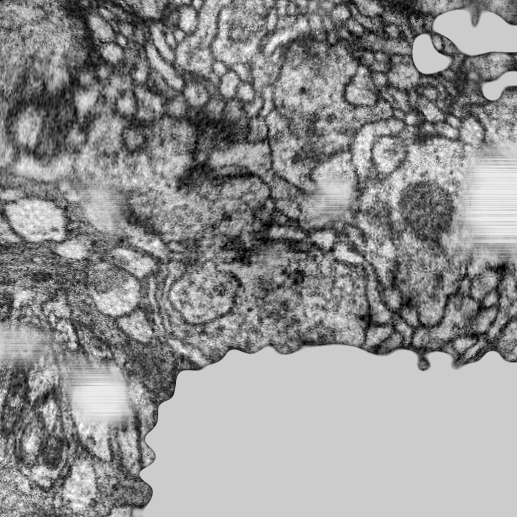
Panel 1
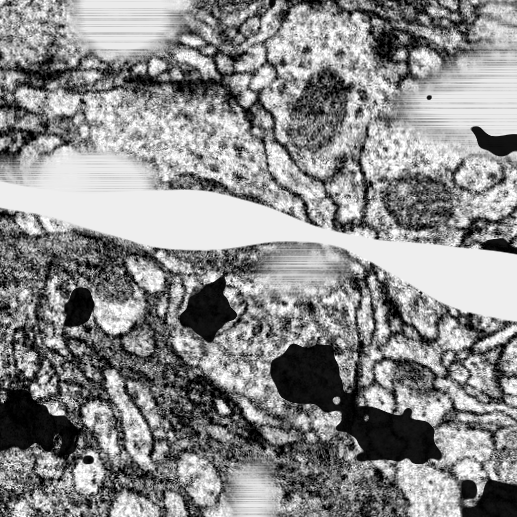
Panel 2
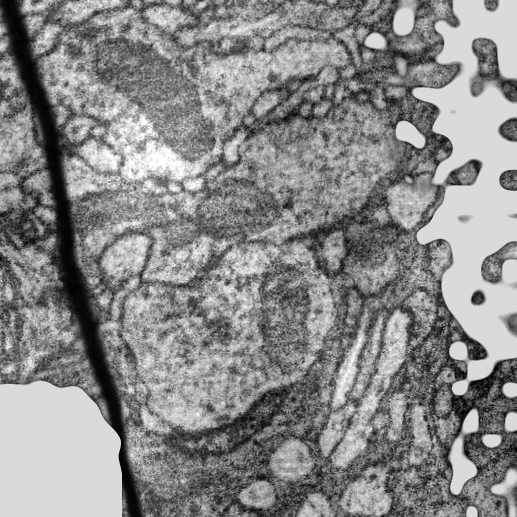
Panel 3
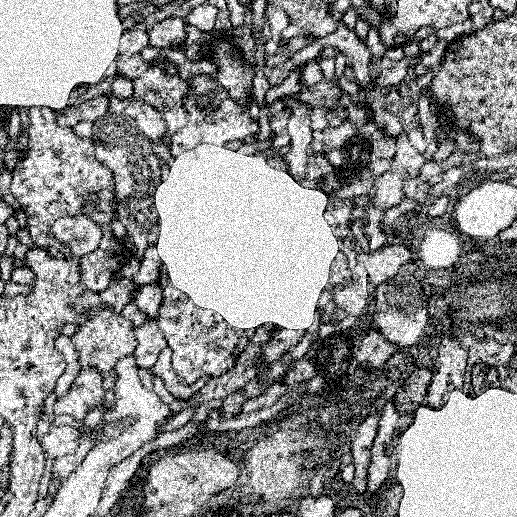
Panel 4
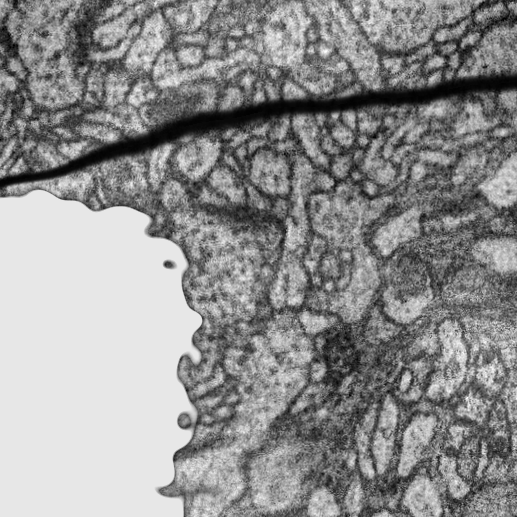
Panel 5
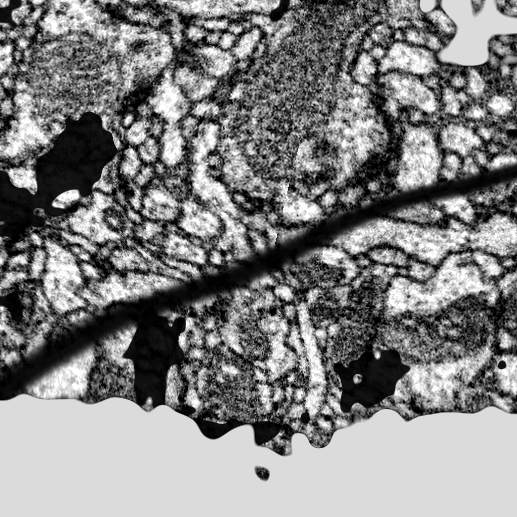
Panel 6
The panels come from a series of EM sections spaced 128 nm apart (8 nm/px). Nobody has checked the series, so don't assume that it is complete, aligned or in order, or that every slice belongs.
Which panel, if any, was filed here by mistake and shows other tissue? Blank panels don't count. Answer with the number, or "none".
6

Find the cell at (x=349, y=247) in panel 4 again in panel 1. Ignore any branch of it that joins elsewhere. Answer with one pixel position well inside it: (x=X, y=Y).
(x=302, y=314)

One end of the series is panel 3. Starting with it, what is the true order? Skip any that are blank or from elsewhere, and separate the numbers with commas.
3, 2, 1, 4, 5

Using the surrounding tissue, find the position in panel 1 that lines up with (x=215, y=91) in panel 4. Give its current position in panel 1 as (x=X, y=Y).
(x=308, y=112)

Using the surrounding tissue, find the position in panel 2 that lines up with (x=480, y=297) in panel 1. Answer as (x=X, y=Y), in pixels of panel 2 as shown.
(x=467, y=320)

